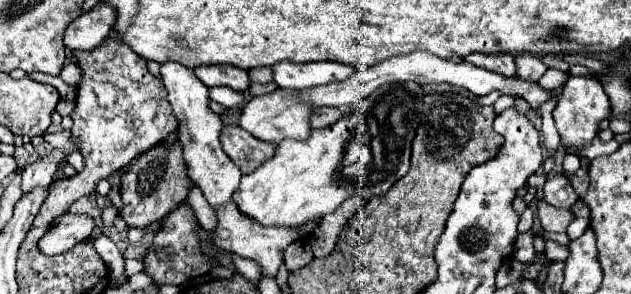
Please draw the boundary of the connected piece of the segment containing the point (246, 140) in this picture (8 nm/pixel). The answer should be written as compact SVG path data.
M223 127L221 131L223 151L231 157L231 161L241 169L243 175L255 171L261 163L269 161L275 155L277 143L267 143L255 139L251 133L243 131L241 127Z

